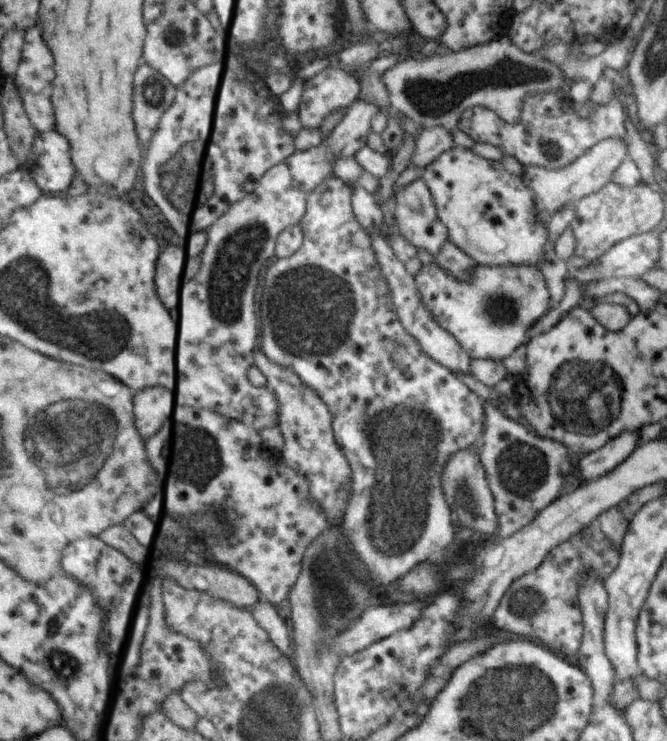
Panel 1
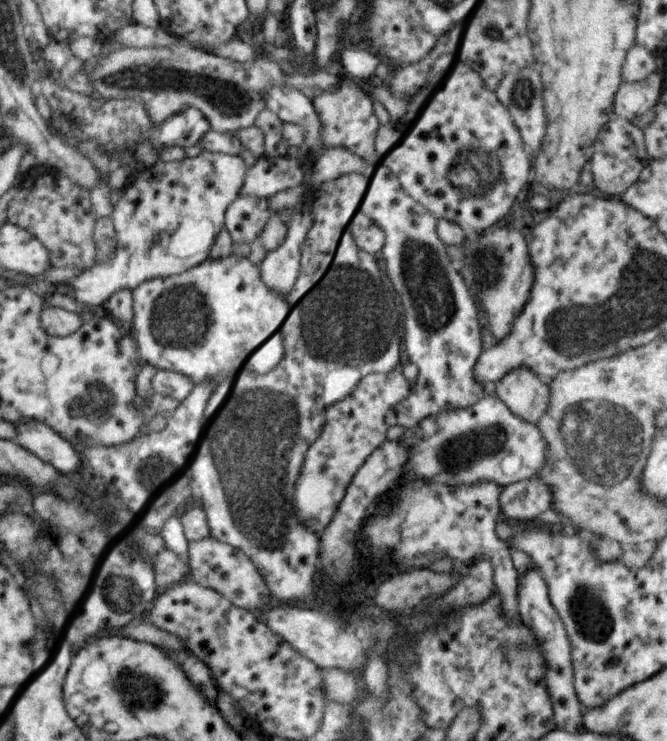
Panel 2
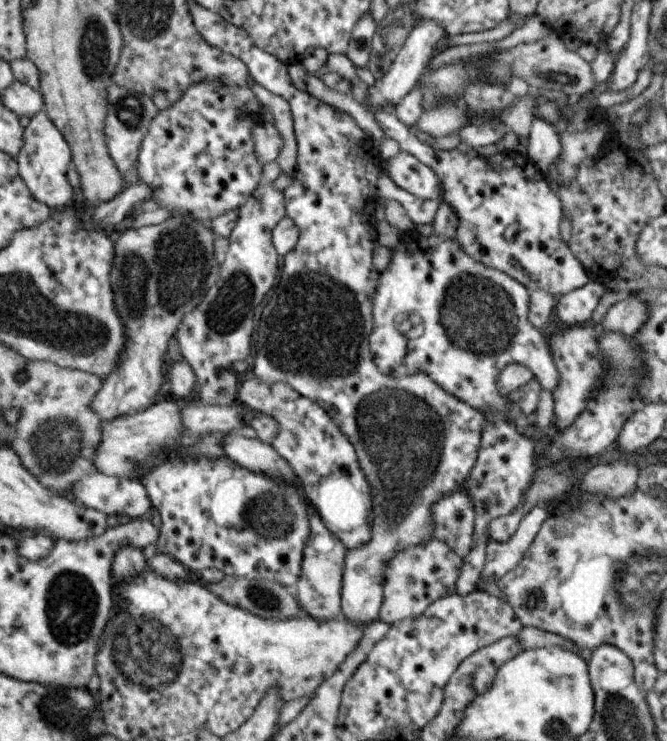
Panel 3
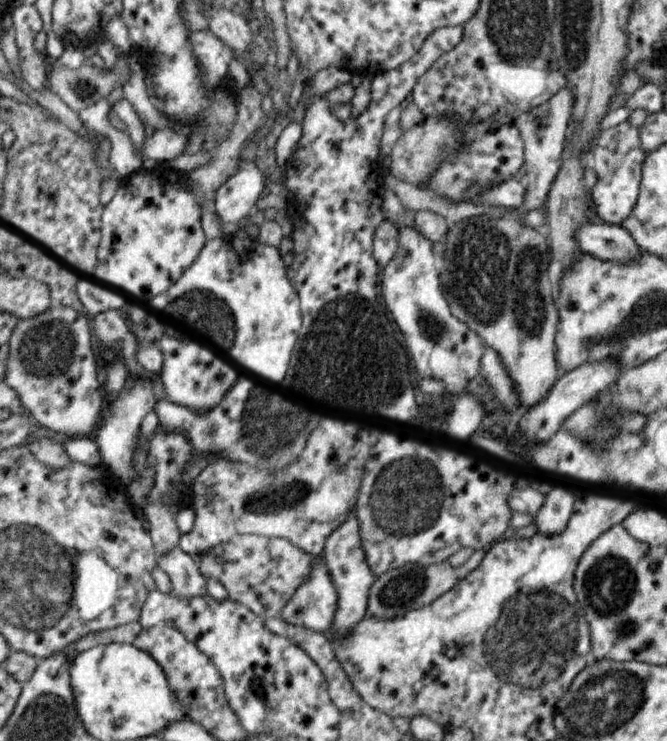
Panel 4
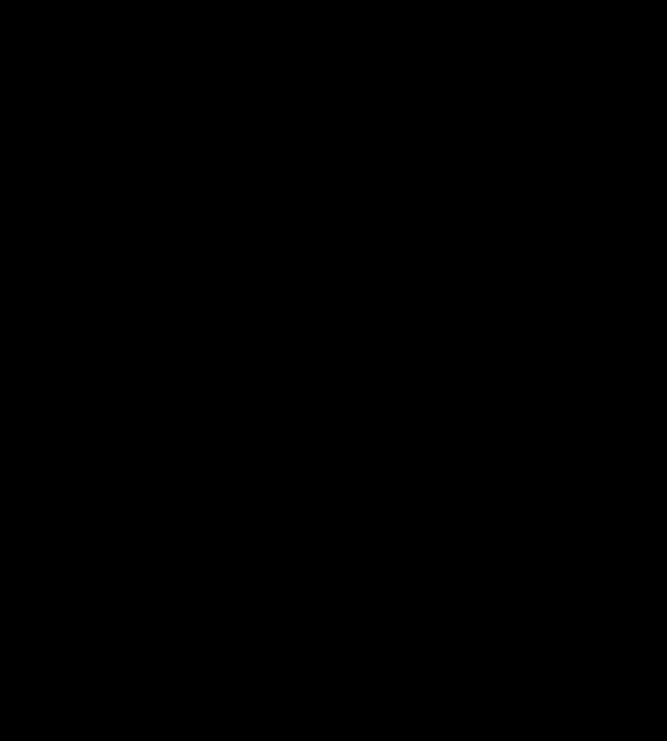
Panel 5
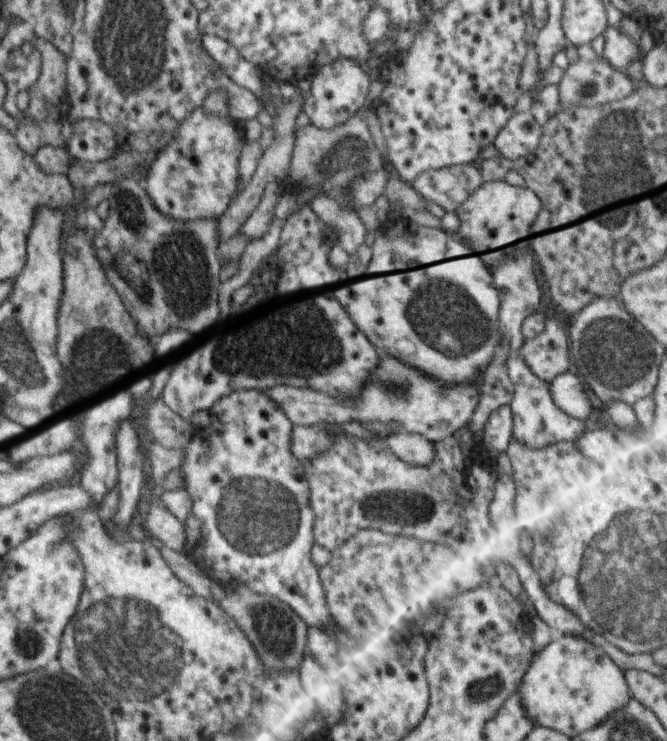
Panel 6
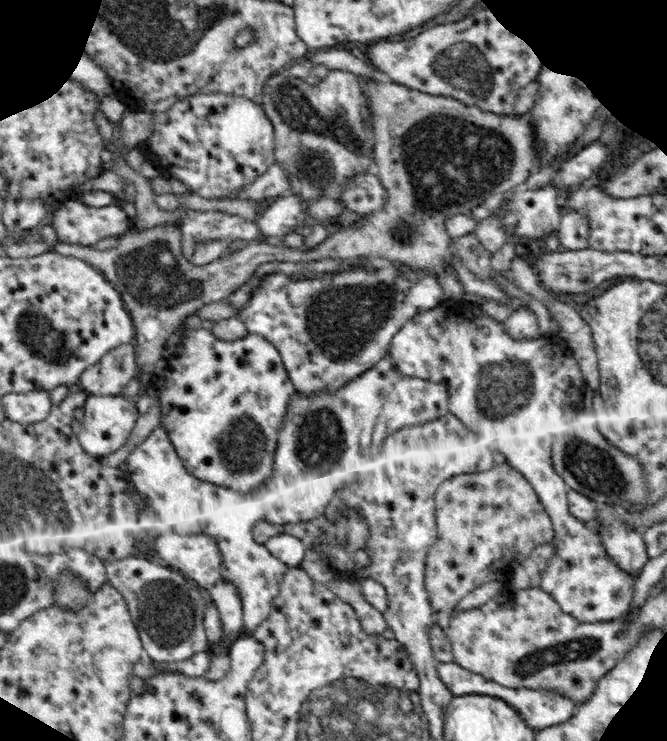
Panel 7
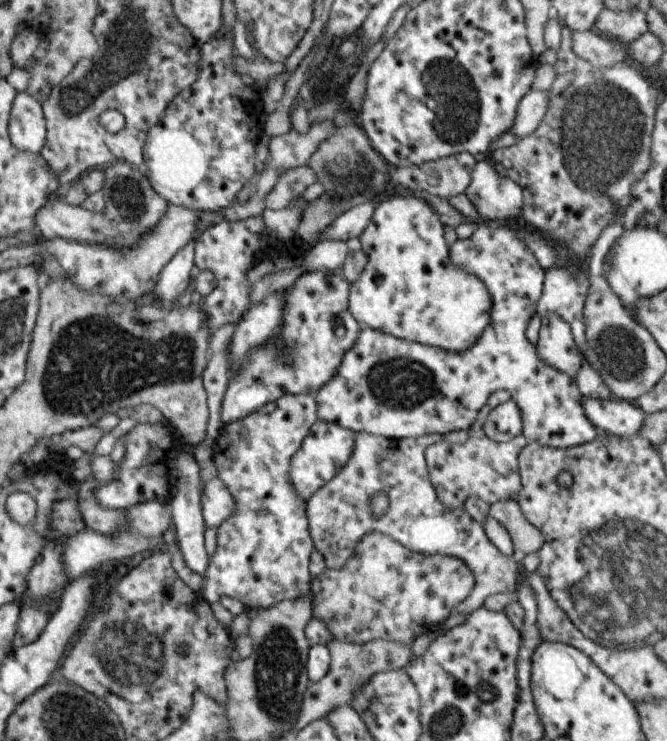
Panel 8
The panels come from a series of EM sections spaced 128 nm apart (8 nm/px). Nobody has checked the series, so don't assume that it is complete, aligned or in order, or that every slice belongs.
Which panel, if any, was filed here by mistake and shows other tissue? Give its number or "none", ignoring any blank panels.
none

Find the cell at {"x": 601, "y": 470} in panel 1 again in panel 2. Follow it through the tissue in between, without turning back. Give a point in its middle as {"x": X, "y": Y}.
{"x": 37, "y": 439}

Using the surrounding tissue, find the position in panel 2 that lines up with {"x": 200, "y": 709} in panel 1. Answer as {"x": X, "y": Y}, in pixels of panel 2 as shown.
{"x": 449, "y": 709}

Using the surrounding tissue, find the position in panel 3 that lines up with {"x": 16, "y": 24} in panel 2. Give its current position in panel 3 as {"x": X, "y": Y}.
{"x": 653, "y": 22}

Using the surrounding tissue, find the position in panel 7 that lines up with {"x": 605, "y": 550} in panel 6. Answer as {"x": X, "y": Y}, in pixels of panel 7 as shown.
{"x": 355, "y": 699}

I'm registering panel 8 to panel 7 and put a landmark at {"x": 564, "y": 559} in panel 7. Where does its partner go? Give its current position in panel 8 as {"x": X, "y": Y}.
{"x": 375, "y": 670}

